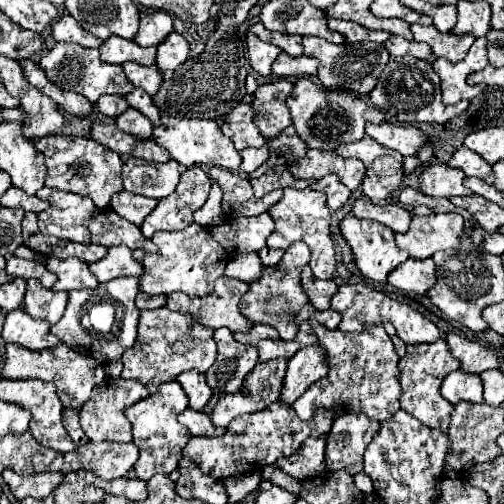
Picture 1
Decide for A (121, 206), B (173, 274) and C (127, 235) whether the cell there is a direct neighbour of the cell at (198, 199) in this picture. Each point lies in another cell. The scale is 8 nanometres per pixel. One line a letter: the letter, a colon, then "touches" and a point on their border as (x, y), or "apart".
A: touches (149, 213)
B: touches (172, 230)
C: touches (142, 234)

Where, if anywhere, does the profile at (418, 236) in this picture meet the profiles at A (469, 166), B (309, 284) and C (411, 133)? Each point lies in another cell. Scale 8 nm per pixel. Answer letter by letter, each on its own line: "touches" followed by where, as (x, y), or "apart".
A: apart
B: apart
C: apart

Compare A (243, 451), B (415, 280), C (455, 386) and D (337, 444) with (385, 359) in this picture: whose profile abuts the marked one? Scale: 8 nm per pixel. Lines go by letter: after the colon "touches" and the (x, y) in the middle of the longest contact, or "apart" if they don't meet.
A: touches (314, 414)
B: apart
C: apart
D: touches (359, 412)

